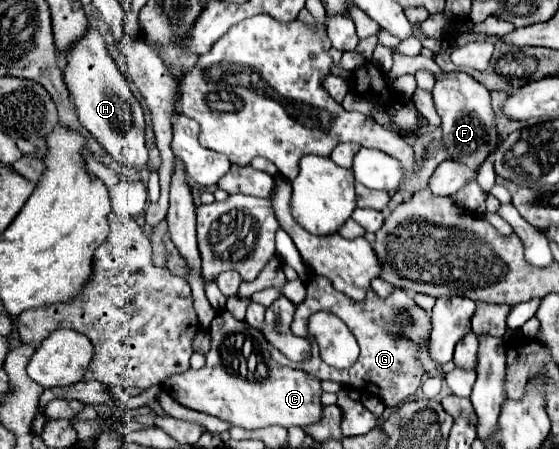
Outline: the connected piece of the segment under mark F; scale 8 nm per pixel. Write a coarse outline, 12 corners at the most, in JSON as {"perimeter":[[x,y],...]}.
{"perimeter":[[460,71],[432,95],[448,159],[478,169],[500,141],[490,91]]}

